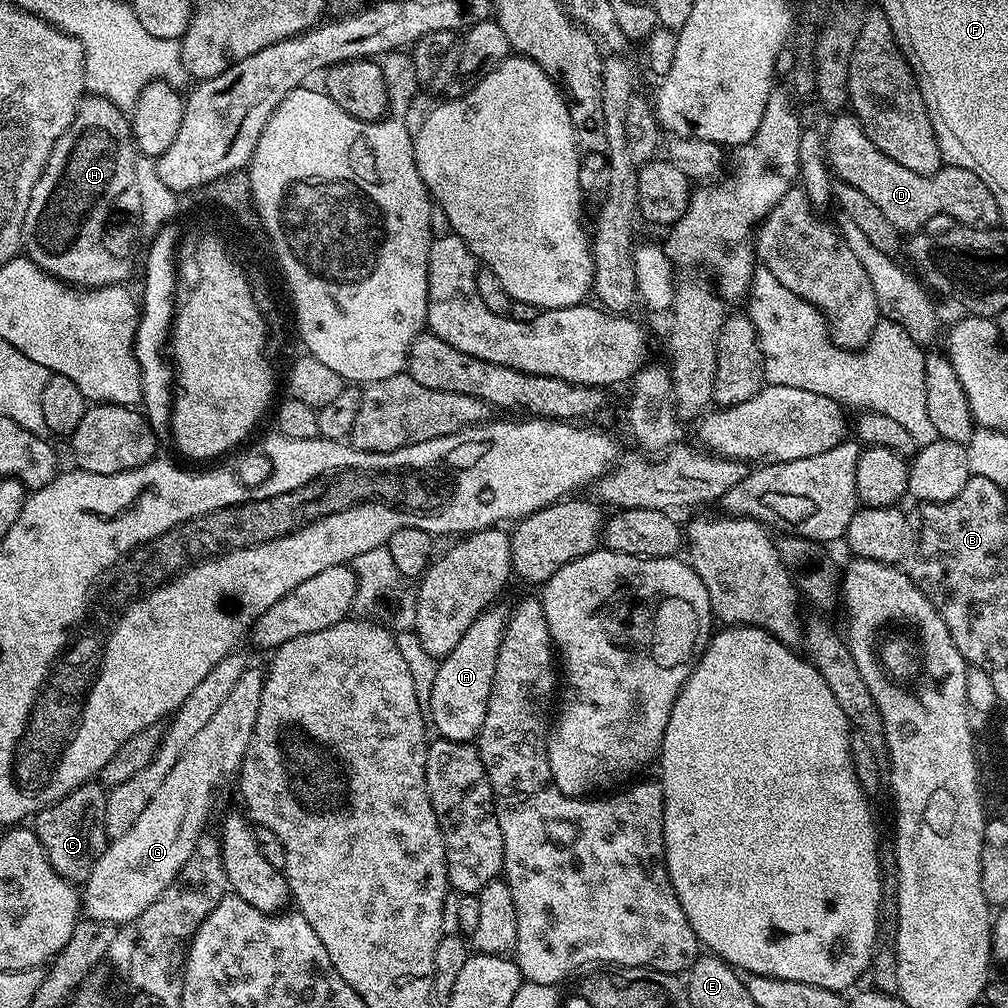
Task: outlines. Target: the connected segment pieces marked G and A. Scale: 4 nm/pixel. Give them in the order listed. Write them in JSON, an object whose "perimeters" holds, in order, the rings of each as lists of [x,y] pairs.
{"perimeters":[[[[250,666],[243,672],[229,697],[186,746],[169,777],[158,786],[150,805],[142,810],[141,817],[130,830],[126,830],[126,834],[115,837],[98,862],[94,862],[90,878],[82,885],[82,912],[87,919],[117,926],[131,925],[142,910],[146,910],[146,906],[174,882],[182,866],[186,866],[186,858],[194,854],[198,838],[203,835],[217,784],[230,775],[233,777],[244,760],[257,721],[263,685],[261,667]]],[[[493,606],[478,614],[478,618],[470,622],[470,630],[462,634],[458,646],[454,646],[454,650],[450,650],[450,654],[446,654],[437,663],[437,673],[426,705],[426,716],[434,732],[436,727],[435,735],[439,739],[475,741],[482,730],[482,722],[486,722],[486,706],[490,702],[490,686],[494,686],[494,670],[498,662],[498,646],[502,646],[502,634],[506,630],[509,614],[507,607],[500,607]]]]}

